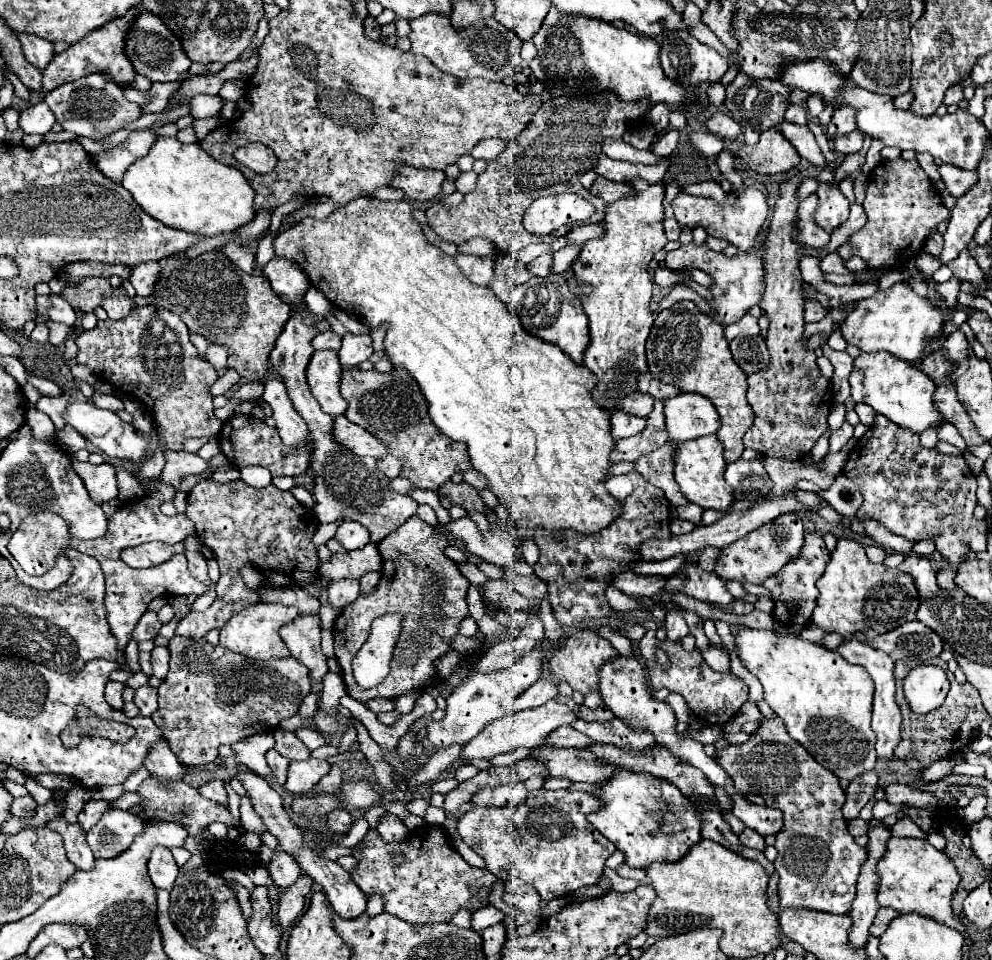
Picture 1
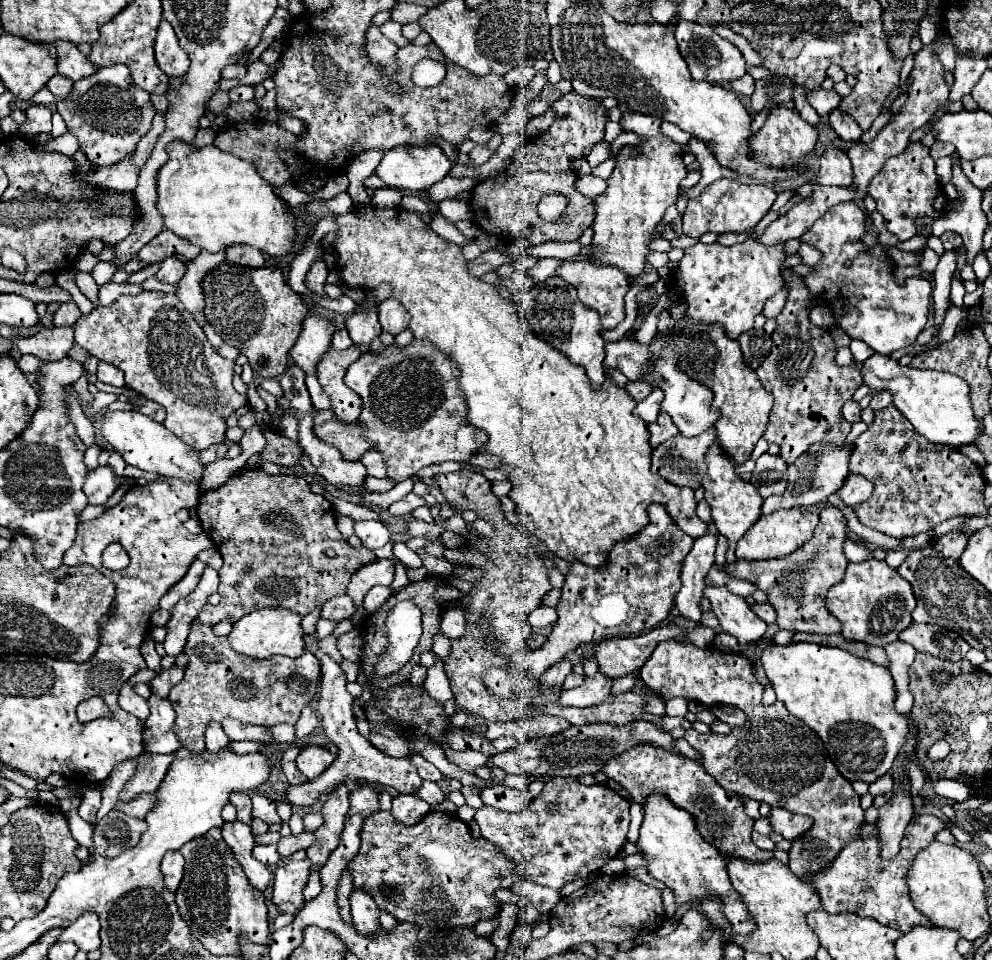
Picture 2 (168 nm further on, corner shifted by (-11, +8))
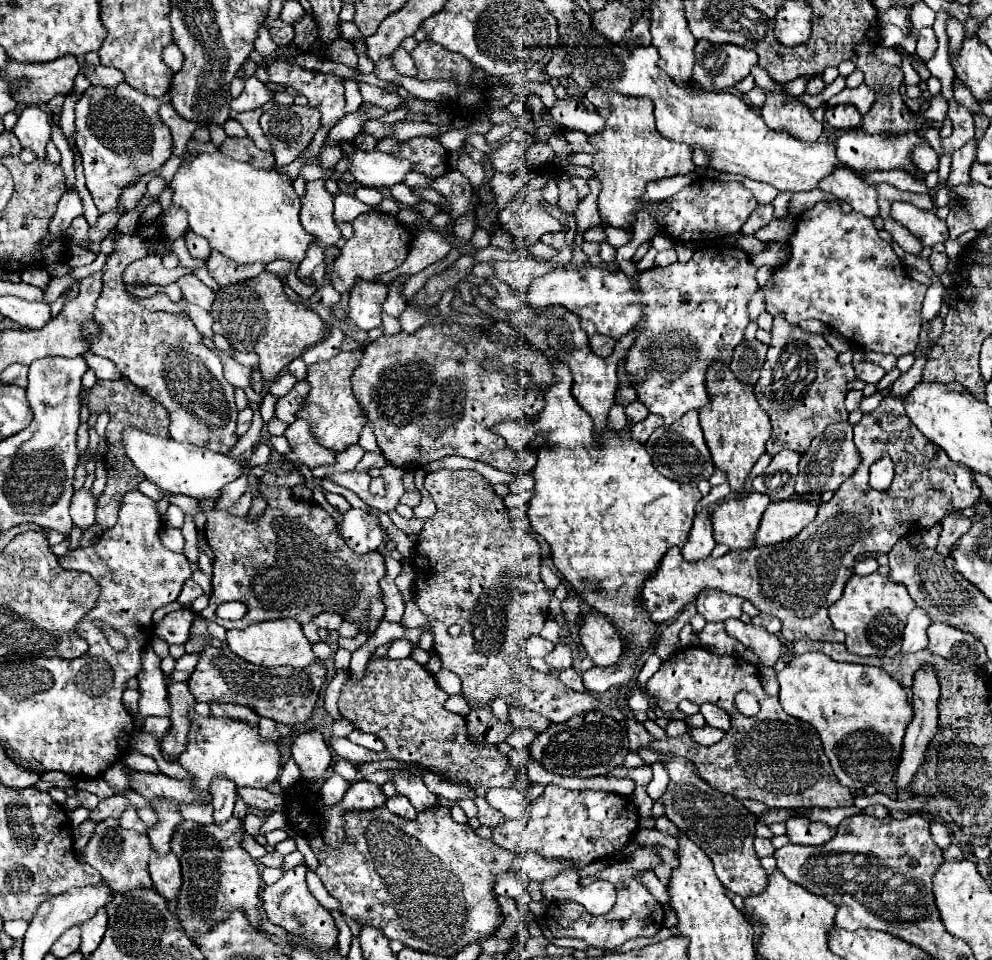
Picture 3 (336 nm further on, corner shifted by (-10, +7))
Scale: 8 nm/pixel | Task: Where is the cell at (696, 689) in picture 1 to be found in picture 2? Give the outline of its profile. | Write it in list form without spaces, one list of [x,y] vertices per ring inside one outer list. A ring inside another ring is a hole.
[[[664,641],[644,663],[640,677],[664,700],[683,697],[700,701],[707,708],[734,705],[748,715],[748,721],[742,727],[732,729],[730,735],[700,735],[690,728],[684,739],[700,753],[702,767],[708,775],[712,775],[724,789],[744,799],[764,801],[770,807],[782,807],[812,817],[812,829],[804,837],[792,841],[792,873],[804,879],[804,871],[816,871],[816,867],[832,863],[836,851],[840,851],[848,839],[856,839],[856,831],[860,831],[860,823],[864,823],[860,797],[854,793],[852,785],[838,775],[824,743],[810,727],[788,713],[782,701],[768,707],[760,703],[762,685],[756,681],[748,657],[716,647],[700,649],[690,643]]]

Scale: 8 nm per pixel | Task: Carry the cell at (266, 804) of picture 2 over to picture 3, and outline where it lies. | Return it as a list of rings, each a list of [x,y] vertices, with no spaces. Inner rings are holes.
[[[249,812],[247,816],[245,816],[245,830],[251,834],[251,836],[257,836],[259,834],[259,830],[261,830],[261,826],[265,824],[265,814],[253,814],[253,812]]]

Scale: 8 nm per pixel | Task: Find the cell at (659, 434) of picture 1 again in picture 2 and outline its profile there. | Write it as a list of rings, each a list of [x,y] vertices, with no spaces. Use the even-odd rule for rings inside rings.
[[[660,413],[658,419],[648,425],[648,431],[650,431],[650,445],[652,445],[652,447],[664,443],[664,441],[670,439],[672,435],[678,435],[676,425],[674,425],[672,419],[668,419],[668,415],[664,415],[664,413]]]

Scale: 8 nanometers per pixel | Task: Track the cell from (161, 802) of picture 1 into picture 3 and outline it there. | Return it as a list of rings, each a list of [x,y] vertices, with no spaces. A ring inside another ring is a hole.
[[[111,796],[111,798],[105,798],[105,800],[101,800],[101,802],[97,804],[95,810],[91,810],[91,820],[101,822],[101,820],[105,820],[105,818],[109,818],[109,816],[119,818],[119,816],[127,810],[129,804],[131,804],[131,802],[129,802],[127,796]]]

